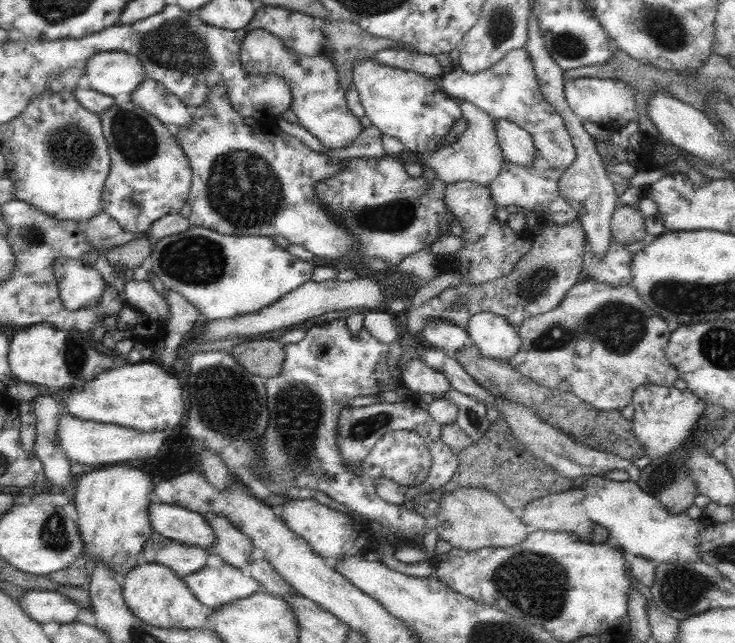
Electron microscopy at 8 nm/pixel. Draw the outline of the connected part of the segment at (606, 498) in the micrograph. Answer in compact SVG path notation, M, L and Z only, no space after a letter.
M585 476L583 490L583 510L591 522L599 526L601 536L613 536L619 548L627 552L629 558L643 556L655 560L657 564L681 564L699 562L697 536L701 526L707 526L707 518L691 520L687 514L671 514L663 508L659 500L645 494L635 482L615 482L603 476Z

